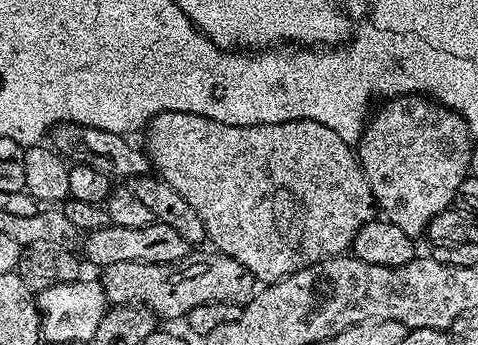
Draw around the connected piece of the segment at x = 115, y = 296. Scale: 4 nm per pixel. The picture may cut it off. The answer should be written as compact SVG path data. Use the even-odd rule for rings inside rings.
M194 251L185 257L181 257L178 261L173 261L165 265L164 263L140 263L139 261L133 261L132 263L112 263L105 266L101 270L100 280L102 282L102 289L106 293L106 300L111 306L115 305L145 305L147 309L153 311L160 319L166 319L166 317L178 317L178 319L185 318L188 311L192 311L192 307L200 307L200 303L226 303L230 302L231 305L245 305L256 292L256 282L254 276L246 270L240 263L236 263L236 259L232 259L228 255L217 251L209 251L210 253L198 253L202 251Z

